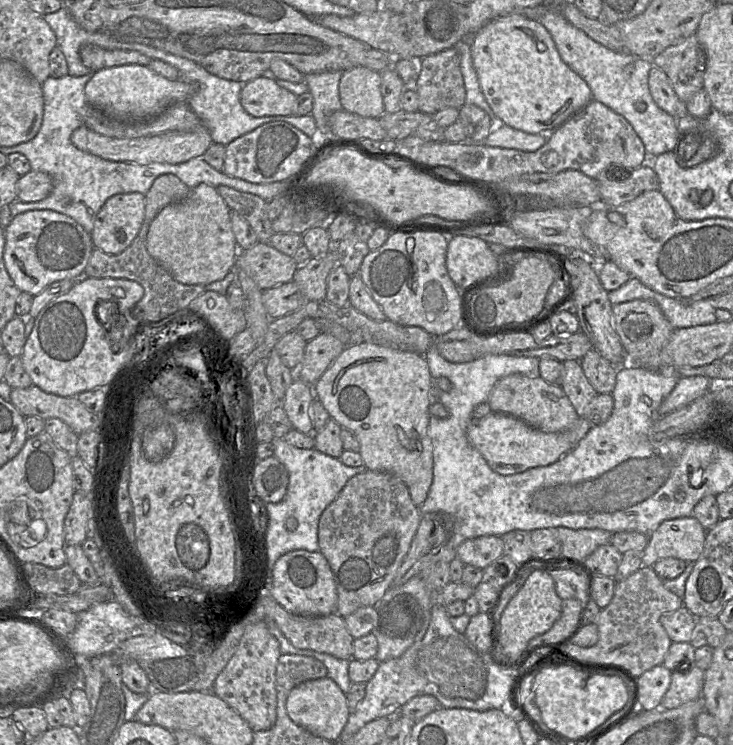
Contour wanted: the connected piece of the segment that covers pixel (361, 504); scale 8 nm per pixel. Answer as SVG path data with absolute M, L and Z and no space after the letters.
M367 470L351 477L335 500L322 512L318 523L319 551L333 572L337 595L337 611L342 617L360 607L374 606L392 586L392 581L408 553L421 520L419 508L412 502L406 484L397 476Z

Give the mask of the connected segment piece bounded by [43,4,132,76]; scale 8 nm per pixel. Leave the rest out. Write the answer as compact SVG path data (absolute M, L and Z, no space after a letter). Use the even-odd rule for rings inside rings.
M64 4L58 11L45 14L44 19L55 33L57 47L64 54L68 75L84 76L90 70L82 63L79 49L84 44L93 44L104 49L124 49L132 43L119 42L101 31L88 32L80 27L70 14L68 5Z

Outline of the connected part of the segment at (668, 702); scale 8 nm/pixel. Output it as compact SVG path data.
M690 665L683 672L671 671L671 682L660 702L661 709L674 709L701 697L704 671Z

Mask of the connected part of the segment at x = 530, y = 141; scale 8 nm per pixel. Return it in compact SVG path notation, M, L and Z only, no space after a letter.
M504 124L500 129L491 132L483 141L487 146L517 149L534 152L547 142L545 134L531 134Z

